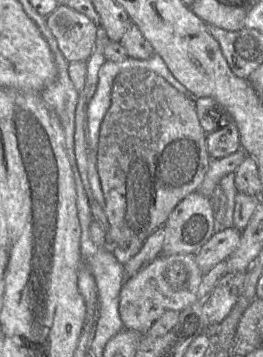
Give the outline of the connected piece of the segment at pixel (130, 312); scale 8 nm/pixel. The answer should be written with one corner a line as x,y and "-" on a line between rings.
160,254
122,285
119,314
125,329
145,335
151,326
169,310
182,312
197,299
197,292
204,273
198,267
195,254

